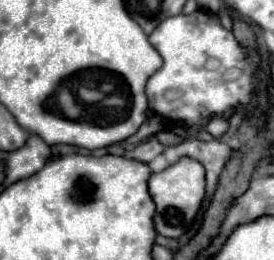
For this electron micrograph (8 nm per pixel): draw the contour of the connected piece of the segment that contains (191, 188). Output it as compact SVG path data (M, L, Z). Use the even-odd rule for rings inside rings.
M181 157L179 161L169 165L167 169L163 169L159 173L151 173L149 193L151 193L151 199L157 207L155 217L153 217L157 233L161 233L165 237L173 237L173 239L181 237L187 231L187 227L193 223L197 209L201 205L201 199L205 195L203 165L191 157Z

